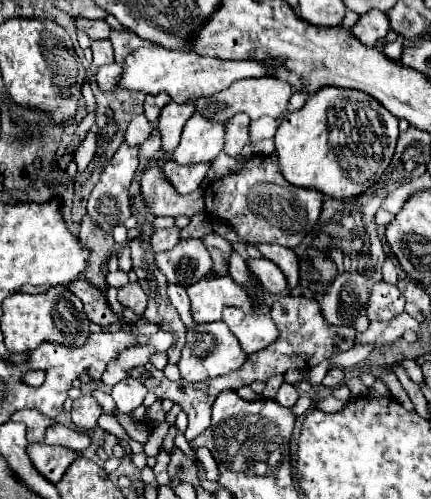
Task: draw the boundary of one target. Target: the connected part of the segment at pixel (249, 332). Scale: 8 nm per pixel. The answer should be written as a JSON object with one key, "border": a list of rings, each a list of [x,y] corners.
{"border":[[[226,307],[222,321],[230,327],[246,355],[256,353],[278,339],[278,329],[270,315],[246,315],[240,309]]]}

